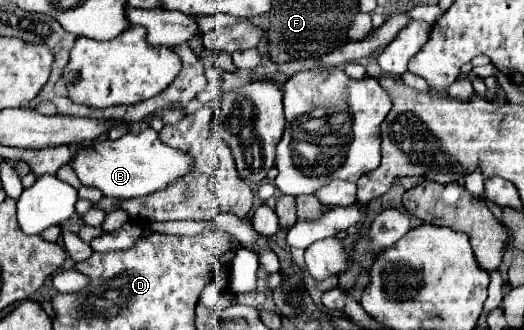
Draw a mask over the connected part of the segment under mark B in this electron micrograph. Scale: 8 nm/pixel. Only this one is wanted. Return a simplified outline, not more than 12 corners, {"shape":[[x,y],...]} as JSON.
{"shape":[[151,127],[81,145],[79,181],[105,197],[165,189],[193,159]]}

